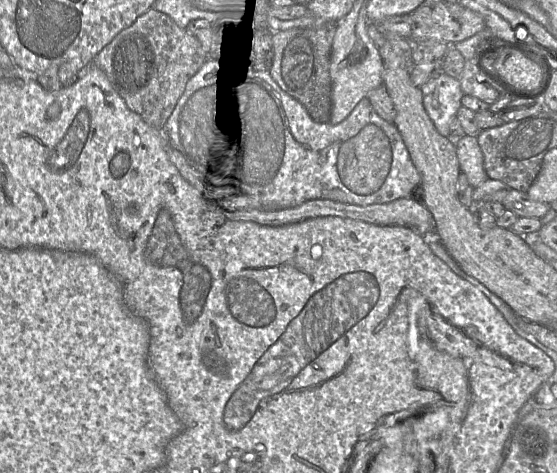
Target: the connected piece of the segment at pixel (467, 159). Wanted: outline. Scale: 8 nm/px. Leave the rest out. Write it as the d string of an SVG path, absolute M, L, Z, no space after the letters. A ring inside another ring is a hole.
M465 134L454 141L461 173L467 176L469 183L474 188L480 186L488 179L488 176L484 168L484 156L477 136Z

